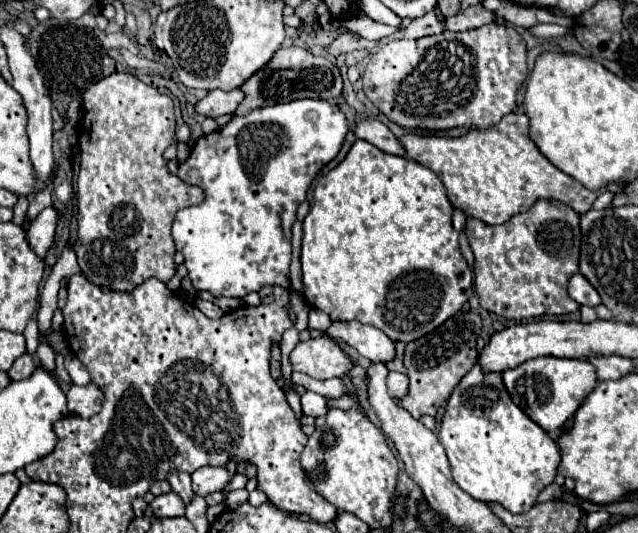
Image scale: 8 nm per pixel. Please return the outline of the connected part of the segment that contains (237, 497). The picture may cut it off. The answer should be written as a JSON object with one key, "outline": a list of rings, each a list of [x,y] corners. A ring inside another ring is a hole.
{"outline":[[[244,488],[240,490],[233,490],[226,496],[226,509],[233,510],[248,500],[249,492]]]}

